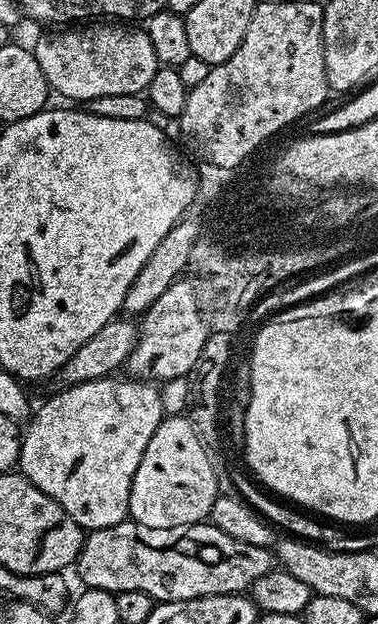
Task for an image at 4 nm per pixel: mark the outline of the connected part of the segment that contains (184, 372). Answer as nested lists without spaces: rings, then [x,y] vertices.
[[[178,279],[140,318],[137,342],[129,355],[127,373],[142,381],[164,383],[176,377],[189,377],[207,343],[211,329],[203,316],[199,297],[193,294],[193,285]]]

